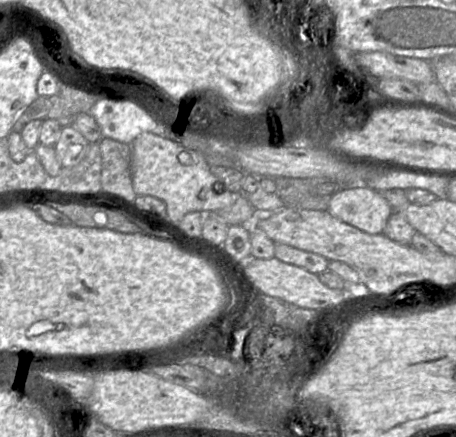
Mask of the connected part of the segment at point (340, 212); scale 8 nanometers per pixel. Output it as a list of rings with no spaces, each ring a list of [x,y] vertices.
[[[368,187],[342,189],[332,196],[327,211],[340,221],[371,235],[383,234],[393,213],[382,194]]]

